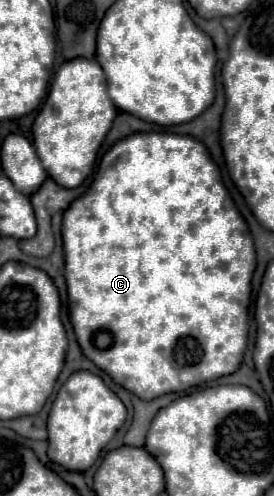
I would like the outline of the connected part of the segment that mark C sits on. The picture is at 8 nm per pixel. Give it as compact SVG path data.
M139 132L117 141L103 157L97 169L97 179L89 191L77 197L63 213L63 249L65 249L65 281L69 297L69 321L73 325L81 351L99 369L103 369L117 385L135 393L139 399L155 399L165 393L179 393L197 387L205 381L219 379L239 369L241 355L247 347L247 305L252 296L255 271L255 247L247 223L237 211L221 183L217 165L211 161L203 143L189 135Z

